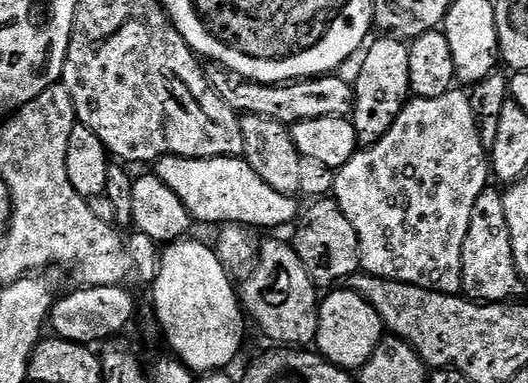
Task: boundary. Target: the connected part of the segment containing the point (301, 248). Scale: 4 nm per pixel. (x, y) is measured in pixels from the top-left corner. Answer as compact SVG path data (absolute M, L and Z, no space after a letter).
M315 199L310 202L311 206L302 210L297 224L294 226L295 238L293 244L301 263L305 263L305 271L309 271L309 279L320 290L327 291L340 283L346 282L347 278L360 272L359 264L359 233L353 231L351 218L345 215L345 211L334 199Z

